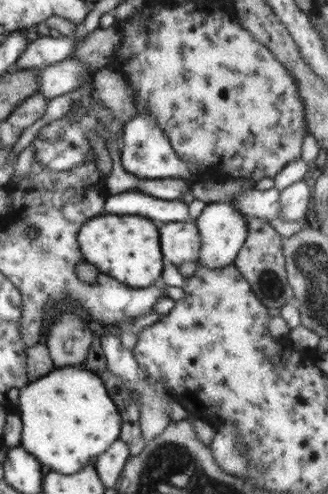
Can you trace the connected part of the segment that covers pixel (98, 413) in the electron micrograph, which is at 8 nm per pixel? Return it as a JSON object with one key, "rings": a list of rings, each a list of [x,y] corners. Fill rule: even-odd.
{"rings":[[[72,365],[59,369],[29,382],[19,389],[19,410],[23,422],[20,445],[38,458],[40,464],[50,466],[51,471],[72,475],[84,468],[92,458],[102,454],[112,442],[119,439],[122,428],[122,417],[116,403],[112,401],[102,379],[88,370],[78,370]]]}

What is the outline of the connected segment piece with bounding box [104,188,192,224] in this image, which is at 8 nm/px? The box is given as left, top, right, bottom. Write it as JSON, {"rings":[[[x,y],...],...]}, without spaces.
{"rings":[[[137,189],[109,195],[104,210],[110,214],[140,214],[160,224],[188,222],[188,204],[181,199],[162,200]]]}

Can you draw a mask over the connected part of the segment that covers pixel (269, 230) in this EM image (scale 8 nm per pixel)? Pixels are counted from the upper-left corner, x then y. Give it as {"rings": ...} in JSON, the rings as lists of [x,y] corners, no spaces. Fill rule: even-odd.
{"rings":[[[247,217],[247,222],[248,237],[236,257],[235,268],[246,278],[254,294],[267,308],[280,308],[288,302],[294,302],[293,290],[286,278],[283,236],[262,217]]]}

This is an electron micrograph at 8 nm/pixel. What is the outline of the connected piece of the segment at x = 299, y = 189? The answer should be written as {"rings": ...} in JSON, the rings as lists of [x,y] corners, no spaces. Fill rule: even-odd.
{"rings":[[[304,179],[284,188],[280,193],[278,218],[282,222],[286,222],[286,220],[296,222],[303,216],[309,216],[311,214],[311,209],[308,205],[311,204],[310,198],[312,198],[310,186]]]}

